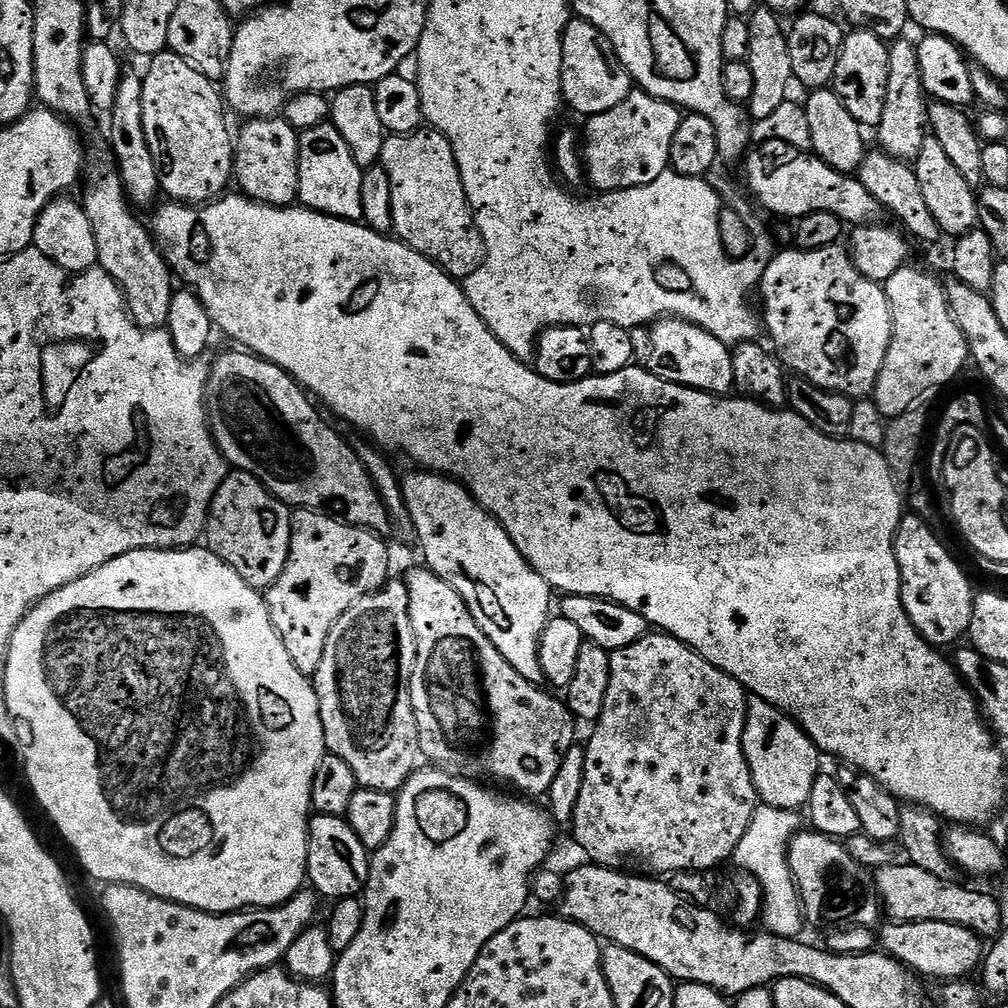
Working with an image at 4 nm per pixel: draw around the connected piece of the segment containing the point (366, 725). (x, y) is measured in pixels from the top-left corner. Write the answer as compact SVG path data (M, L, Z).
M400 578L389 579L384 587L350 606L350 610L334 622L334 630L330 630L330 638L326 638L326 654L322 654L322 666L318 666L314 677L324 727L324 747L354 770L354 778L361 788L399 793L421 763L418 718L414 718L410 698L417 654L414 622L410 620L410 594Z

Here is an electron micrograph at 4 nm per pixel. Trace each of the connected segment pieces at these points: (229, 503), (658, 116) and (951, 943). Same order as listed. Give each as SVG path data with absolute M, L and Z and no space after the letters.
M229 471L208 511L206 544L251 588L267 590L282 574L292 541L293 509L272 495L258 478L245 472Z
M633 90L630 95L628 95L628 100L622 102L610 110L606 114L598 114L597 116L587 117L586 124L588 124L588 129L585 130L584 136L582 132L582 144L588 147L588 156L586 152L586 180L589 180L594 187L597 188L597 193L607 194L609 192L621 192L627 188L637 188L638 186L646 186L650 182L654 182L658 177L661 176L666 171L669 171L672 158L671 158L671 147L674 146L674 136L678 134L678 128L682 119L681 109L677 108L676 105L666 102L665 100L659 100L654 98L648 92L643 90Z
M888 922L880 936L878 932L878 940L879 943L880 940L884 943L883 951L899 960L905 968L921 977L929 976L932 980L940 980L939 982L960 982L971 977L968 975L983 965L986 955L985 941L977 932L954 926L950 922Z

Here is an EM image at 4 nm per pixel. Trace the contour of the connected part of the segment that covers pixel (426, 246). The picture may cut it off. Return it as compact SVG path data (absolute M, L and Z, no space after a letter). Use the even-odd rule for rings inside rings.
M417 130L405 136L389 135L382 146L379 167L390 174L390 194L394 198L394 232L399 239L440 265L449 276L464 281L480 269L486 259L484 239L476 229L476 218L462 186L458 162L450 142L438 131Z

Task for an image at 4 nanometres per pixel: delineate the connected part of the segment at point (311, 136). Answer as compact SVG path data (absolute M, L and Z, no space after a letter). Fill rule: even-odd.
M331 124L316 126L314 130L299 133L300 137L300 194L299 203L327 216L336 216L340 220L363 221L362 214L362 178L365 169L354 162L346 138L338 134Z

